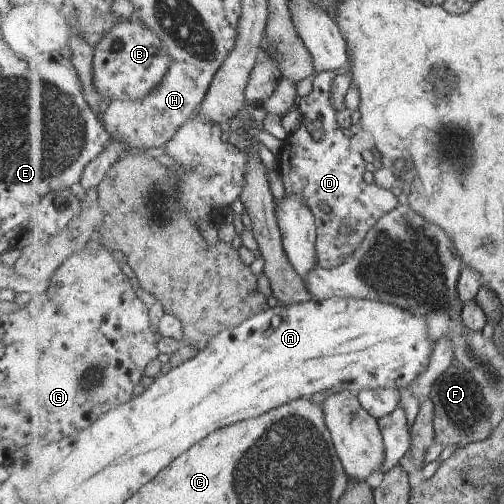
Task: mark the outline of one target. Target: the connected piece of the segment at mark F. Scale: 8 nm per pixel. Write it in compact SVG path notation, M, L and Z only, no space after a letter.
M456 362L437 379L433 385L431 398L436 406L434 420L436 442L443 448L449 446L455 450L465 448L471 443L489 439L495 430L491 422L490 404L484 397L480 384L474 379L473 373L460 362Z

